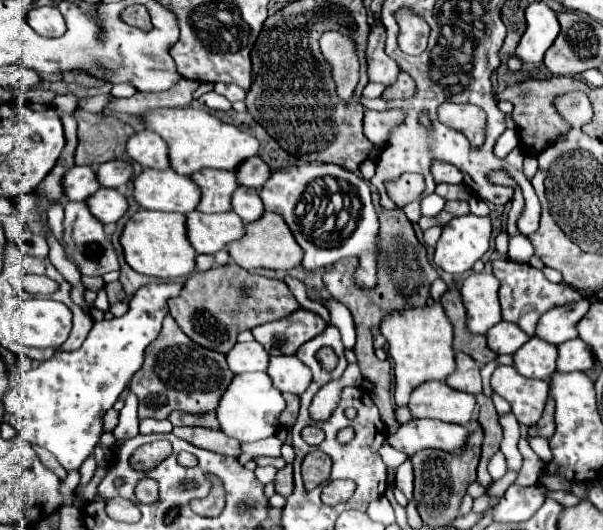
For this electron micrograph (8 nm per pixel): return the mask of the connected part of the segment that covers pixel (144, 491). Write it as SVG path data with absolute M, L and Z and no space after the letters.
M140 481L140 485L136 487L136 497L142 501L142 503L152 503L156 497L158 497L158 485L156 481Z

